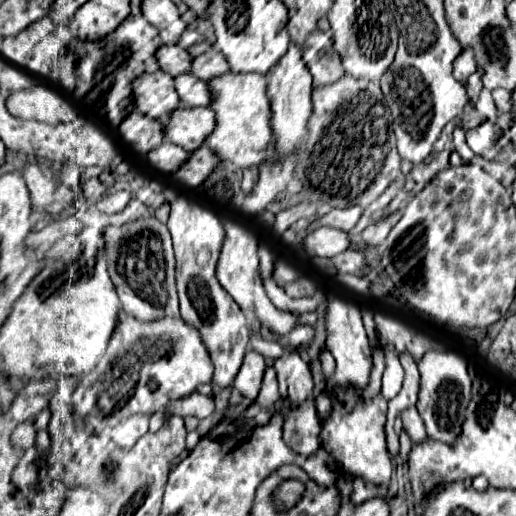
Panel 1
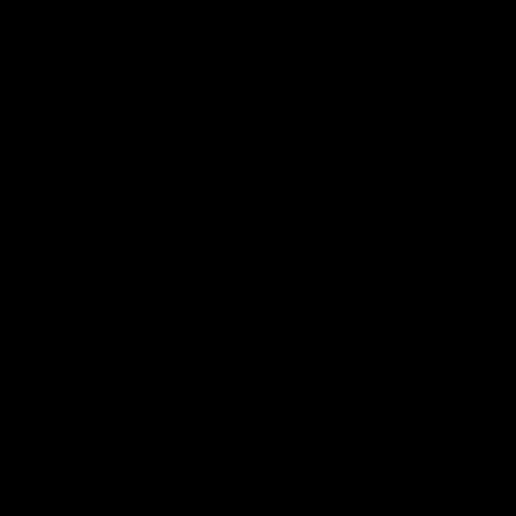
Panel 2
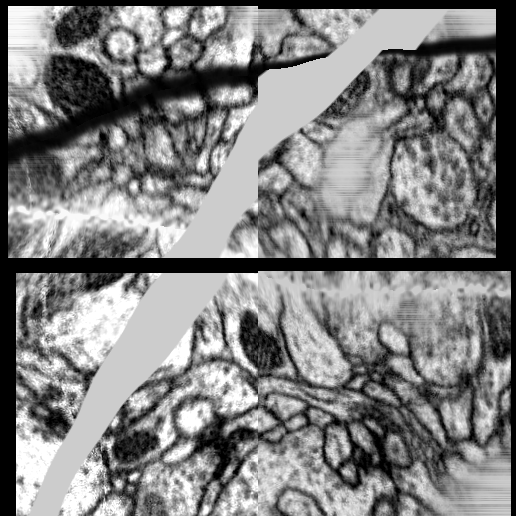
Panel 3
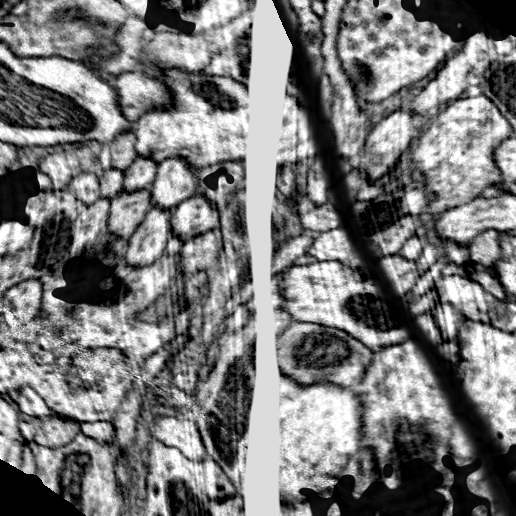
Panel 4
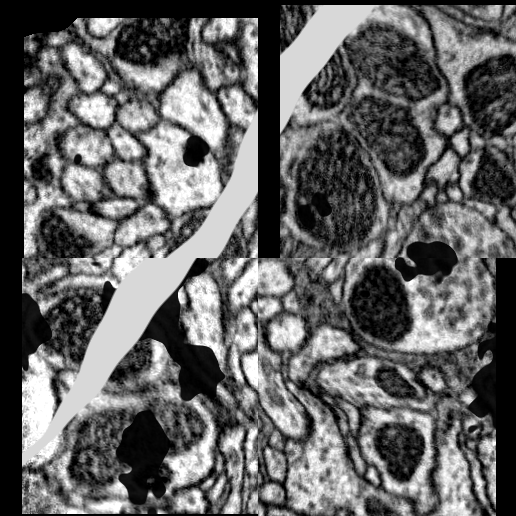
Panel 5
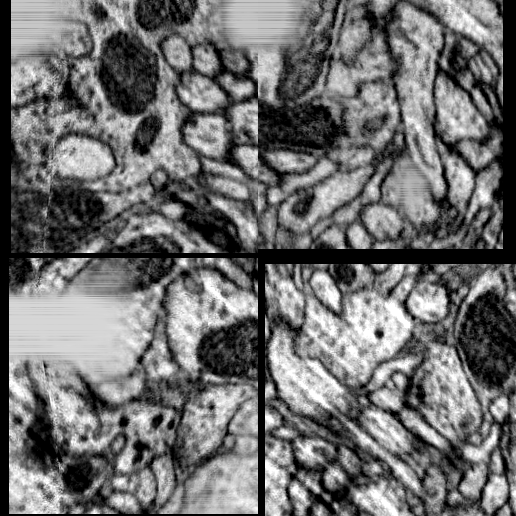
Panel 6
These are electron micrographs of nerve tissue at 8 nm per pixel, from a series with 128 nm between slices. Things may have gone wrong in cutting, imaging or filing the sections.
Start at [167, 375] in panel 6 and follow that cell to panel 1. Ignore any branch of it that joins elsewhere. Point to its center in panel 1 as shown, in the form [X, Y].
[141, 263]

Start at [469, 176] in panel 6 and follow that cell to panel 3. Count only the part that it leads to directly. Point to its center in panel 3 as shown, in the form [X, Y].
[436, 100]

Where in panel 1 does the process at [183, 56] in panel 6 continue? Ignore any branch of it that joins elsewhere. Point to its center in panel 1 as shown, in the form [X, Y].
[159, 9]

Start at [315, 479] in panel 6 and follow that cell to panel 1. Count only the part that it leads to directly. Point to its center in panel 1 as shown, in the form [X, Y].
[296, 383]

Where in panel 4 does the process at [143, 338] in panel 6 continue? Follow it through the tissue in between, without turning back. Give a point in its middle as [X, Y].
[299, 436]

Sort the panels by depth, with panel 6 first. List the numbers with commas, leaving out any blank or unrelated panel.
6, 3, 4, 1, 5

